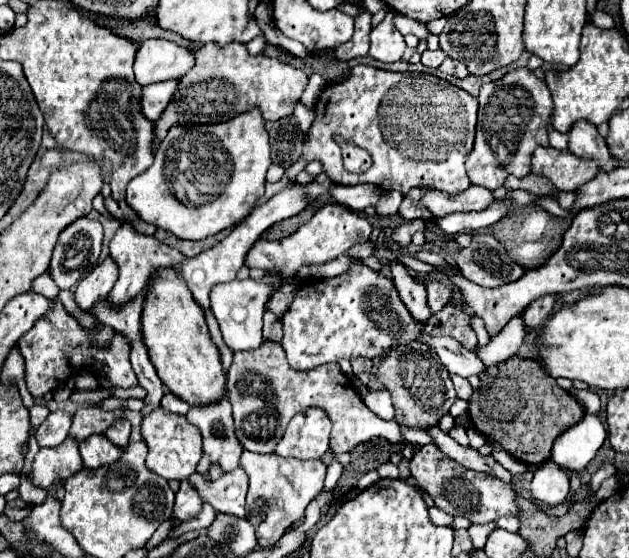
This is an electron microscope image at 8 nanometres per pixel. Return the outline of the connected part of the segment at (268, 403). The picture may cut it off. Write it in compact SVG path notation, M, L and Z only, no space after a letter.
M263 340L259 348L235 352L233 364L227 372L229 384L229 402L233 406L235 418L235 434L241 440L245 450L251 452L273 452L281 442L283 432L287 430L289 420L303 408L319 406L323 408L333 422L331 432L331 448L337 446L335 454L349 452L353 446L361 442L369 442L371 438L387 438L393 444L404 444L404 457L411 459L413 446L399 434L399 426L395 420L387 422L373 414L363 400L353 390L347 376L339 370L337 362L327 366L317 366L315 370L293 370L285 358L281 342Z

